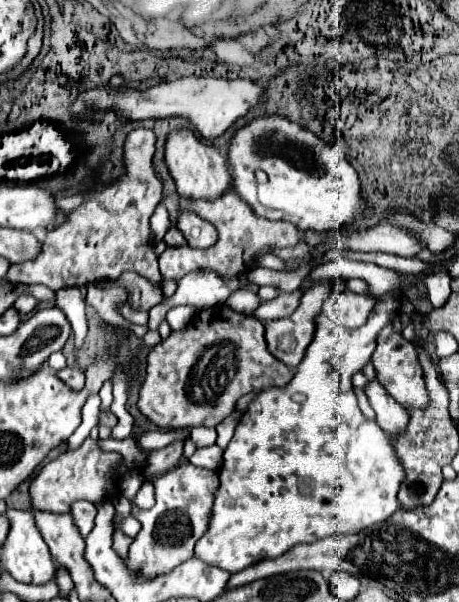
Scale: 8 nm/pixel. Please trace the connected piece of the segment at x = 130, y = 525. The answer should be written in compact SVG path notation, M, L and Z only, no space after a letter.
M127 517L127 519L121 521L121 531L125 535L129 535L129 537L135 537L139 533L139 529L141 529L141 523L137 519L133 519L133 517Z

